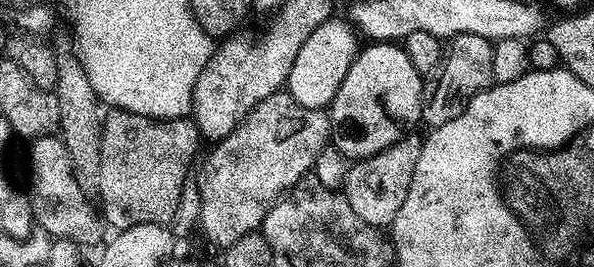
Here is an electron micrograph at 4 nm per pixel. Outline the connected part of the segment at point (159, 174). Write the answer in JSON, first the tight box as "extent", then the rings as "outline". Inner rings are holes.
{"extent":[98,108,201,230],"outline":[[[122,108],[106,111],[98,192],[104,223],[113,230],[144,223],[172,225],[185,192],[189,167],[197,156],[197,144],[201,143],[201,134],[192,119],[156,120]]]}

